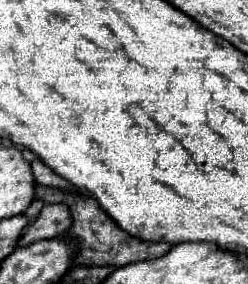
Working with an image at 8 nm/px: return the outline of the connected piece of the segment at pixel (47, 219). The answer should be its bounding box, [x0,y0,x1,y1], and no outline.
[18,204,70,246]

